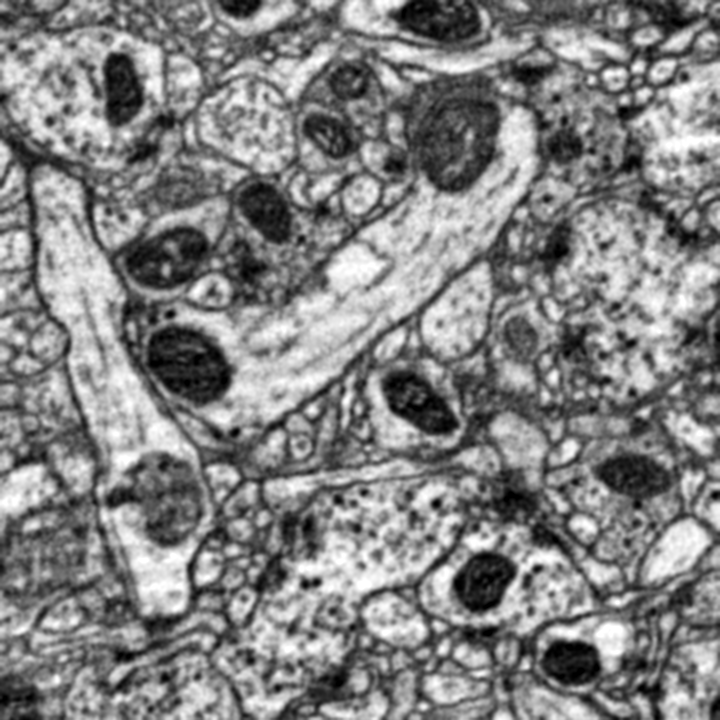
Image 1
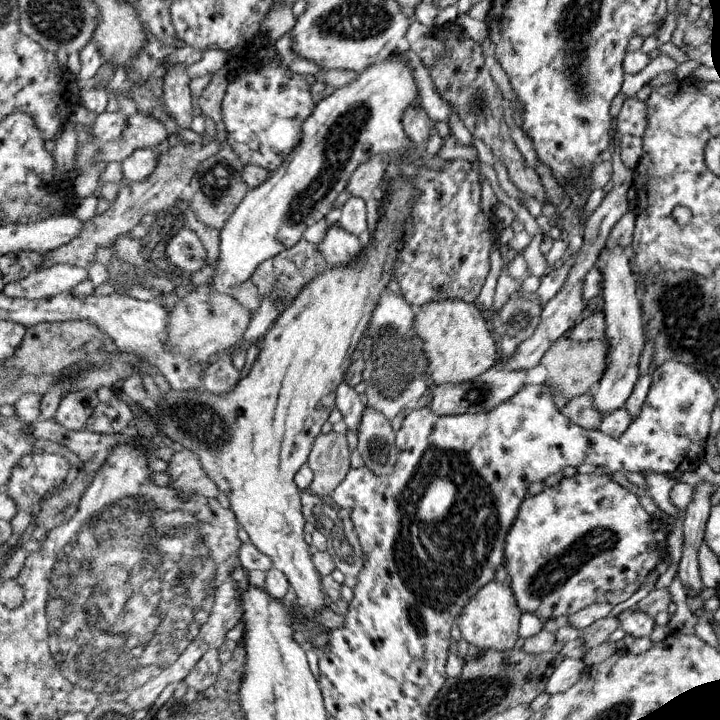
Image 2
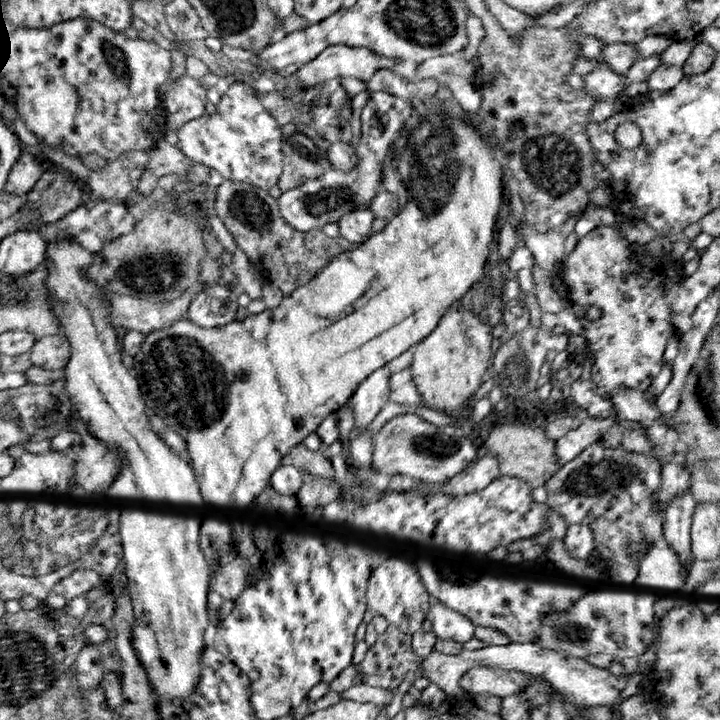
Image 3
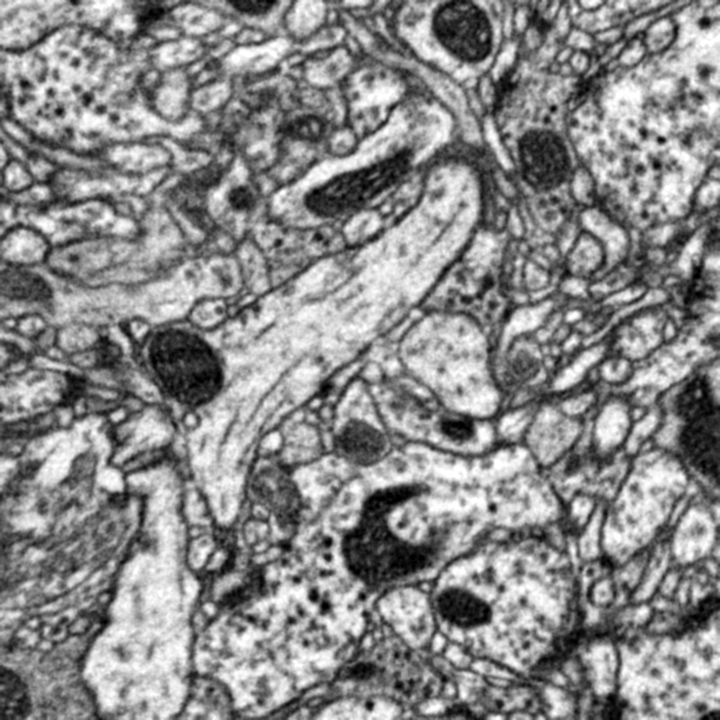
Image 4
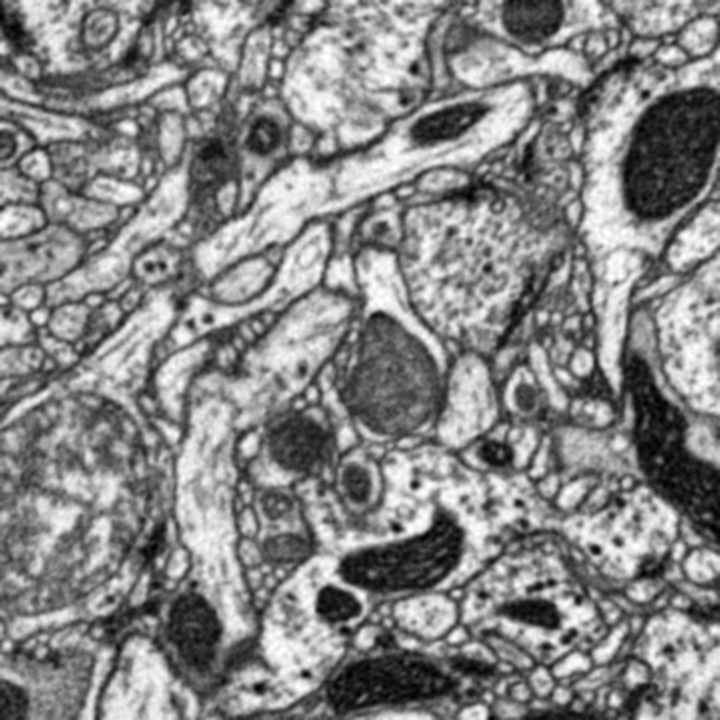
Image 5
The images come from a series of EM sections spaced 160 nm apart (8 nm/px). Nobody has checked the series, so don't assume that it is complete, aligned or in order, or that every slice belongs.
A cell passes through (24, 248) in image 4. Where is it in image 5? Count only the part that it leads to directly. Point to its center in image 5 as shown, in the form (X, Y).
(18, 221)

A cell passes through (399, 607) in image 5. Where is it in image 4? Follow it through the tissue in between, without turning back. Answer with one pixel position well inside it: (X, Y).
(409, 611)

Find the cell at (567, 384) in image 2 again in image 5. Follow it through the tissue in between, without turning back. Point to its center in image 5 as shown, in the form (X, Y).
(660, 439)

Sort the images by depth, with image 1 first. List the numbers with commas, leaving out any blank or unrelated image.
1, 3, 4, 2, 5

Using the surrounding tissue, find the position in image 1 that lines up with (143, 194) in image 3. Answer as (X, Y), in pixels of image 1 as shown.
(145, 187)

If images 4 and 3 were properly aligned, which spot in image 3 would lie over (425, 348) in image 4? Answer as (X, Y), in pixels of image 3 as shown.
(427, 370)

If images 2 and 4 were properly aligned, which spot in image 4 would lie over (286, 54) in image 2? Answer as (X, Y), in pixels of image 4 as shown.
(410, 38)

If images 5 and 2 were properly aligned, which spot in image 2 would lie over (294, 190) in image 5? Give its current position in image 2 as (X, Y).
(253, 225)

